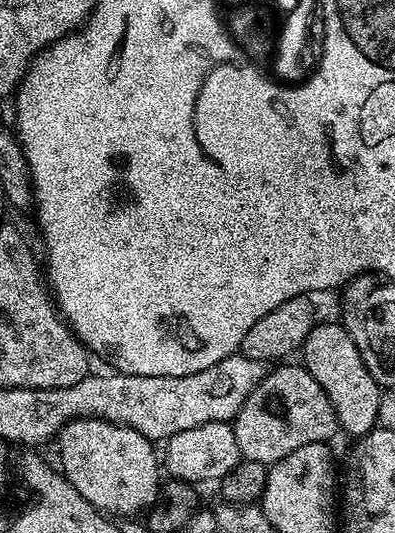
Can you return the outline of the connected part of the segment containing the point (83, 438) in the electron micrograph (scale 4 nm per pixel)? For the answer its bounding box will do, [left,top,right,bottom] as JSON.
[58,419,162,517]

